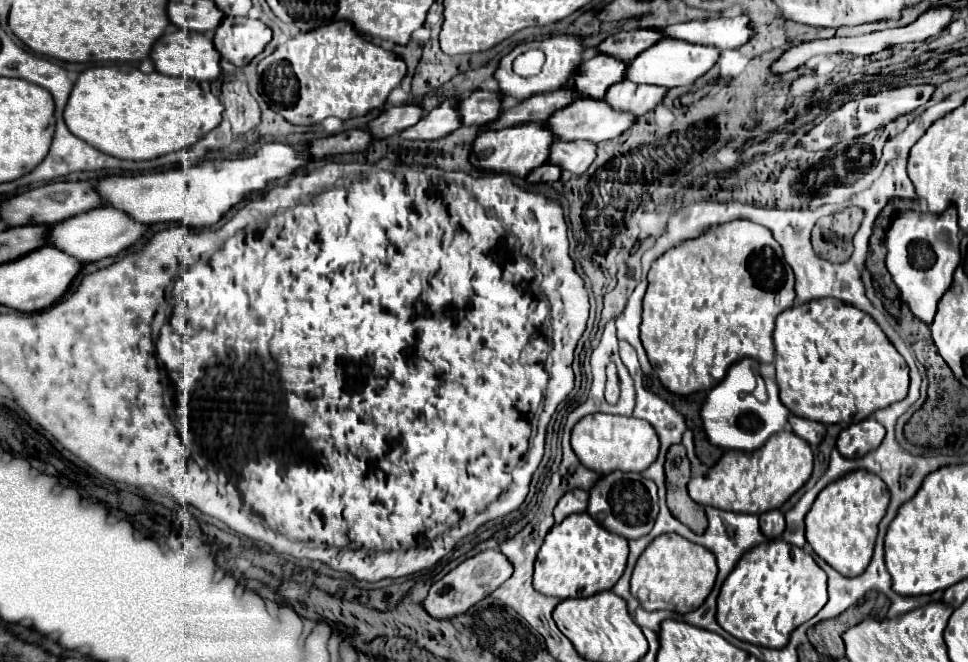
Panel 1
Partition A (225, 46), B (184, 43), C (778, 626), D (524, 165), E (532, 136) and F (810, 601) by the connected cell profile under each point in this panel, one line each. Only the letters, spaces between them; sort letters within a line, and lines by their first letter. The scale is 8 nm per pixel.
A
B
C F
D E

